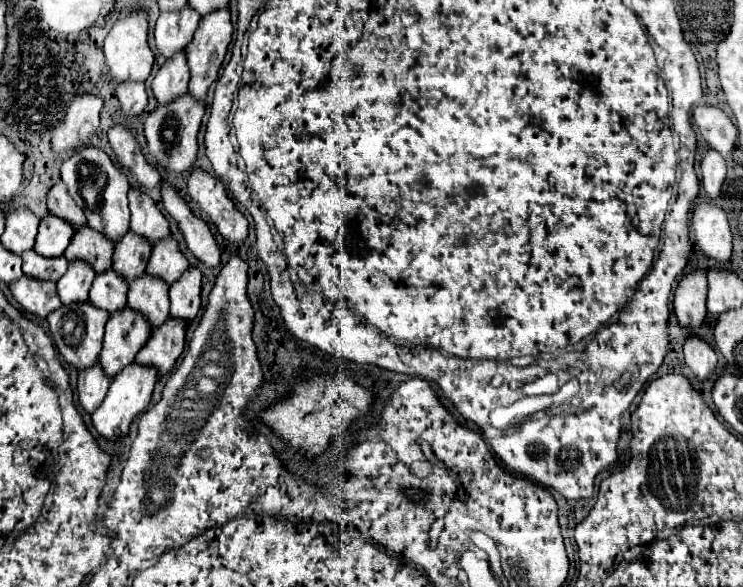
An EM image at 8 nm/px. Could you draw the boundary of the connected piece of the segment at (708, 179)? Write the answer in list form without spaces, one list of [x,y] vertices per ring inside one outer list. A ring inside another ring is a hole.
[[[709,149],[707,155],[701,159],[701,175],[703,175],[703,187],[709,199],[715,201],[725,181],[725,159],[719,153]]]

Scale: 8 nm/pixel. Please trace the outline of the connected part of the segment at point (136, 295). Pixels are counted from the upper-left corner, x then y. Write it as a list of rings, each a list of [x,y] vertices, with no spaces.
[[[143,275],[129,285],[127,307],[133,307],[133,311],[139,311],[143,317],[147,317],[149,327],[153,331],[169,317],[167,291],[169,287],[161,279]]]

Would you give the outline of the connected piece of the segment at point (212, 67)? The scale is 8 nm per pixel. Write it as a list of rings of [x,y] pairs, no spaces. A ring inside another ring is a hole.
[[[215,11],[215,13],[211,13],[211,15],[207,15],[207,17],[201,19],[191,45],[185,49],[187,65],[189,65],[189,71],[191,71],[189,95],[193,95],[195,99],[199,99],[199,101],[207,99],[207,89],[217,79],[219,67],[223,65],[227,47],[231,43],[231,33],[233,33],[233,25],[231,25],[229,11]]]

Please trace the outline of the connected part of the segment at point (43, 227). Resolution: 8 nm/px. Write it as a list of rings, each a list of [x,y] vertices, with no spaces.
[[[49,213],[39,223],[35,251],[43,257],[59,257],[67,249],[67,243],[71,241],[73,233],[75,233],[75,229],[67,221]]]

